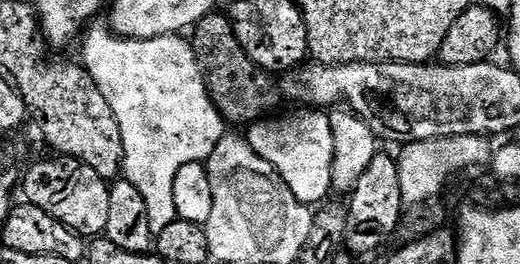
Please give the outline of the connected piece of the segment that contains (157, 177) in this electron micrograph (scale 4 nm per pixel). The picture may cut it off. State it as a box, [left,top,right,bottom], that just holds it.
[82,20,227,236]

